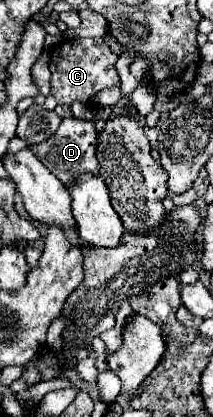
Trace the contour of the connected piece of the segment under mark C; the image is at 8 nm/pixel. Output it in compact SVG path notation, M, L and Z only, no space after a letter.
M65 39L51 51L49 71L51 71L51 95L61 105L71 105L75 101L95 105L95 95L103 89L119 87L120 78L114 65L118 56L112 53L103 39Z

